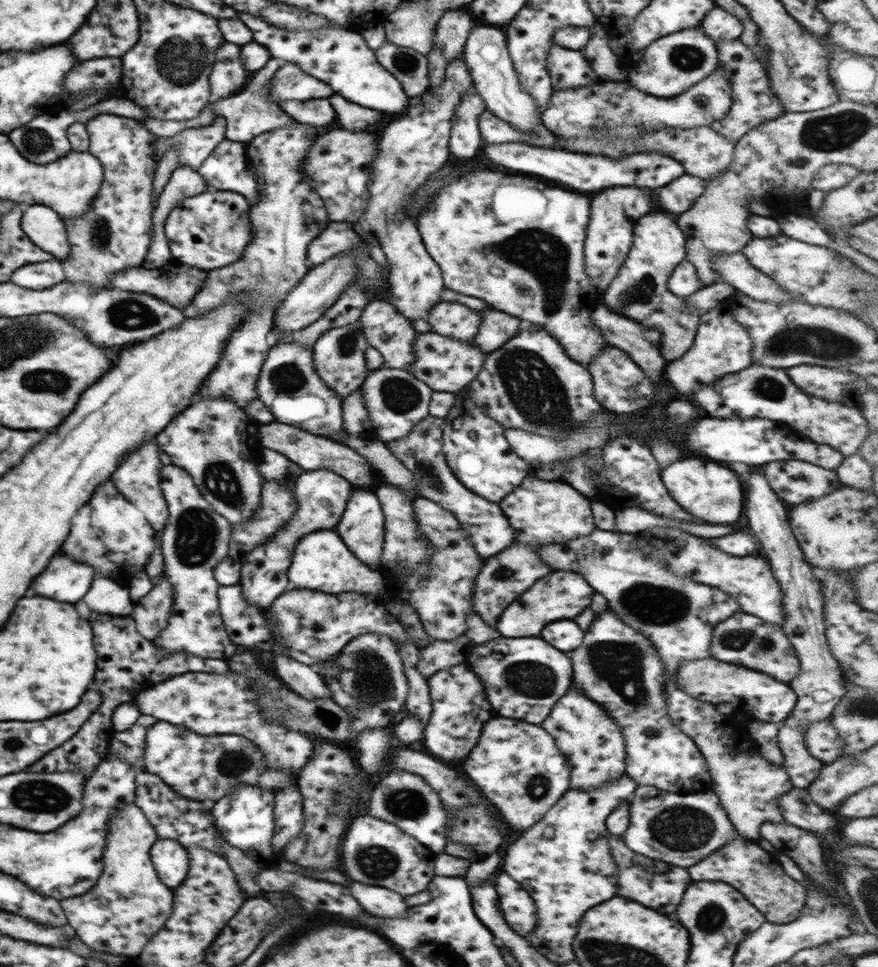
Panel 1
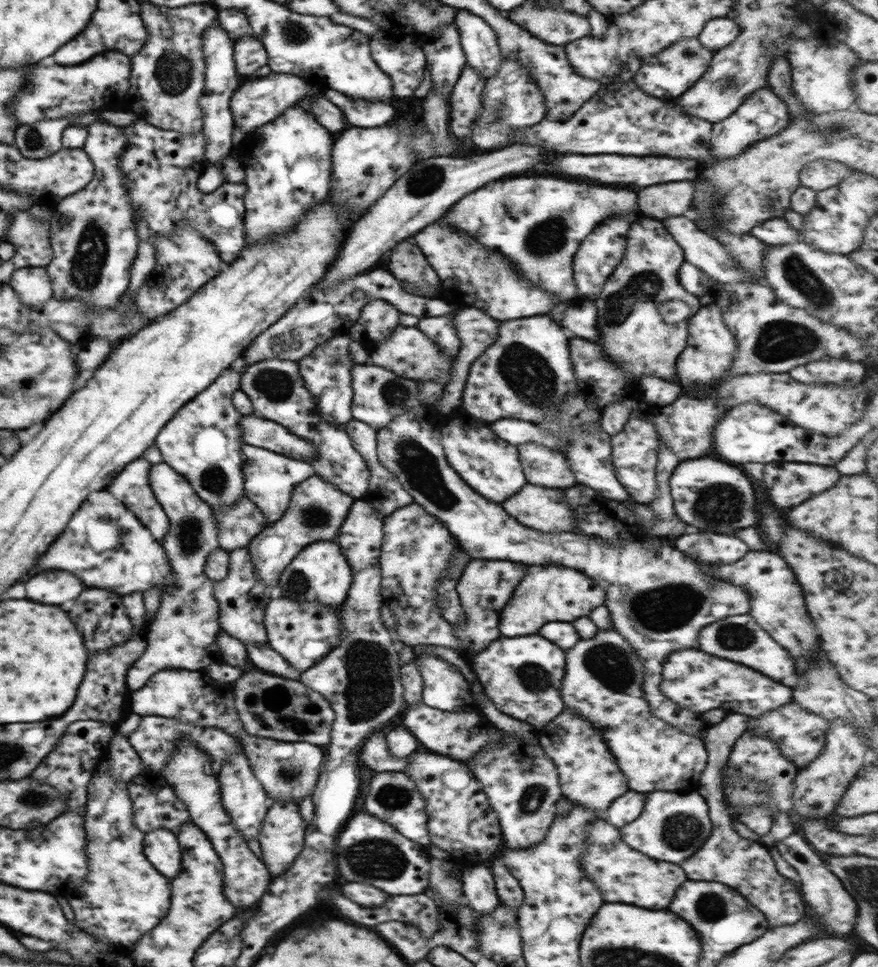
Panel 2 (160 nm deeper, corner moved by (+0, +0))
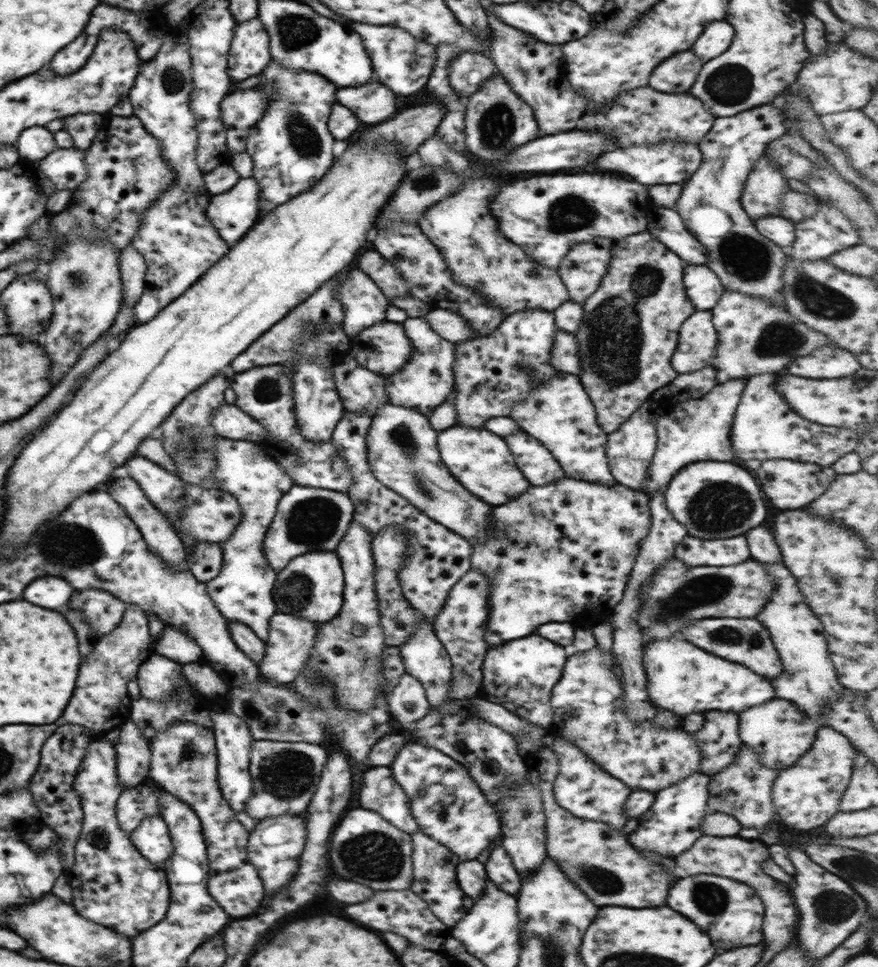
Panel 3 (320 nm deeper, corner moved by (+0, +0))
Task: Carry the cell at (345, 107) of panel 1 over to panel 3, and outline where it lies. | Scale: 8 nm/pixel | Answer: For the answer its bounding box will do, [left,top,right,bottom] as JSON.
[336,82,396,124]

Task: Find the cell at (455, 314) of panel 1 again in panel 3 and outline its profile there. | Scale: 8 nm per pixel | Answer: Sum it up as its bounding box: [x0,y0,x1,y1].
[387,317,455,416]

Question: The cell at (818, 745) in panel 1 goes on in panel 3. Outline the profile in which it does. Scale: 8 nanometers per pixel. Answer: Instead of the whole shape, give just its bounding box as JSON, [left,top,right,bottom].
[737,698,820,770]

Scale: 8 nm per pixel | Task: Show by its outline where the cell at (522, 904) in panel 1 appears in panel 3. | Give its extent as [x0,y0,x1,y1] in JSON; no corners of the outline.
[485,844,522,896]

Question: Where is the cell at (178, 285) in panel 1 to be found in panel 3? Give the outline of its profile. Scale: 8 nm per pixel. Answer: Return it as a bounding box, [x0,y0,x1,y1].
[128,15,230,324]

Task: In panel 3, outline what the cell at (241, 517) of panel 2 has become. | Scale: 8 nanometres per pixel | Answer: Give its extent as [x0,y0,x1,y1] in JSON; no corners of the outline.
[168,483,242,544]

